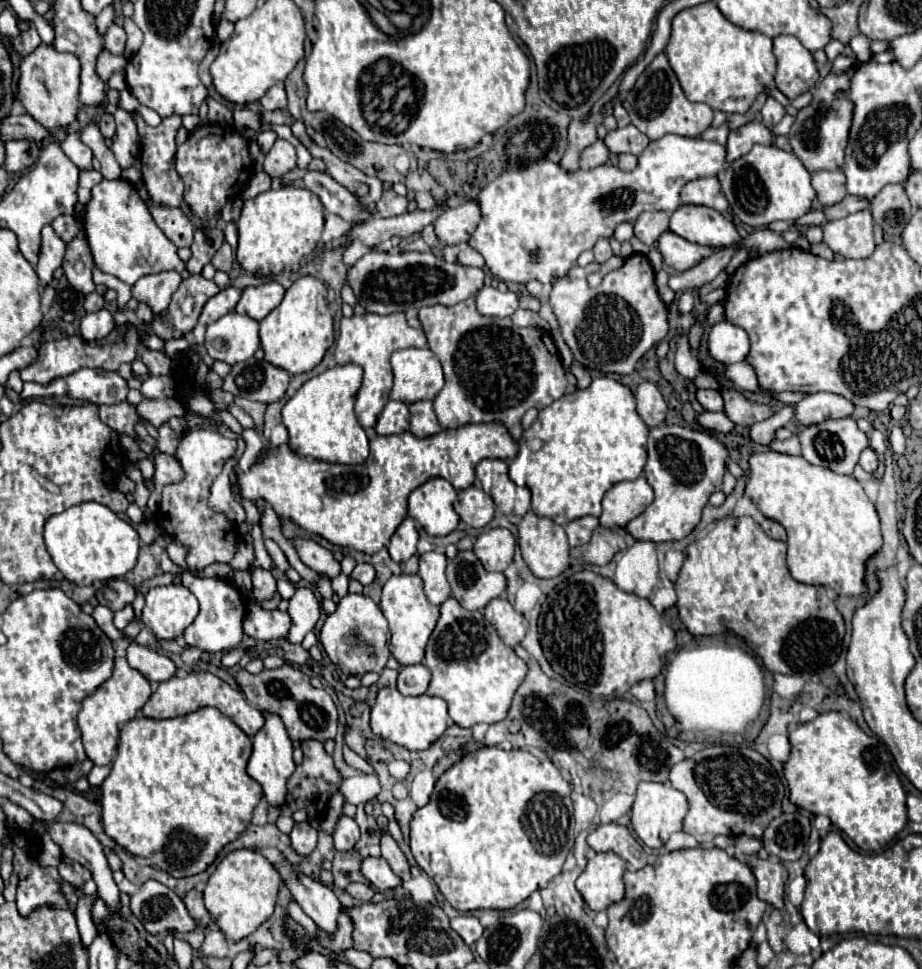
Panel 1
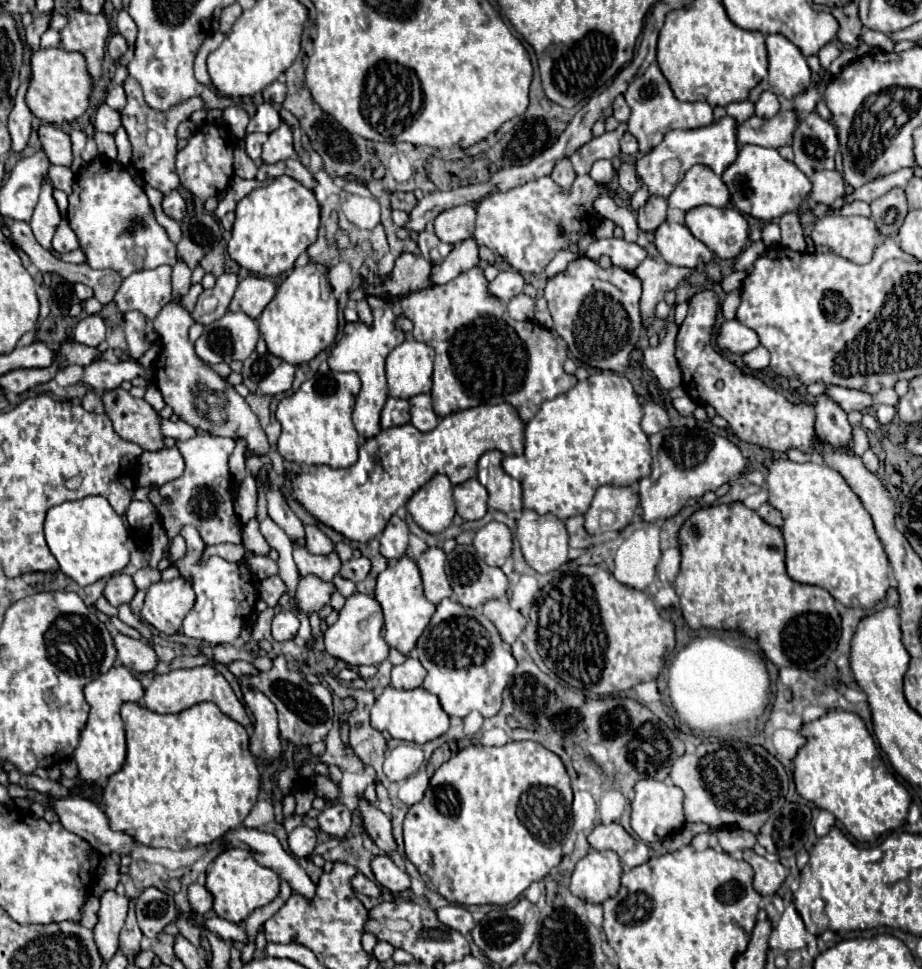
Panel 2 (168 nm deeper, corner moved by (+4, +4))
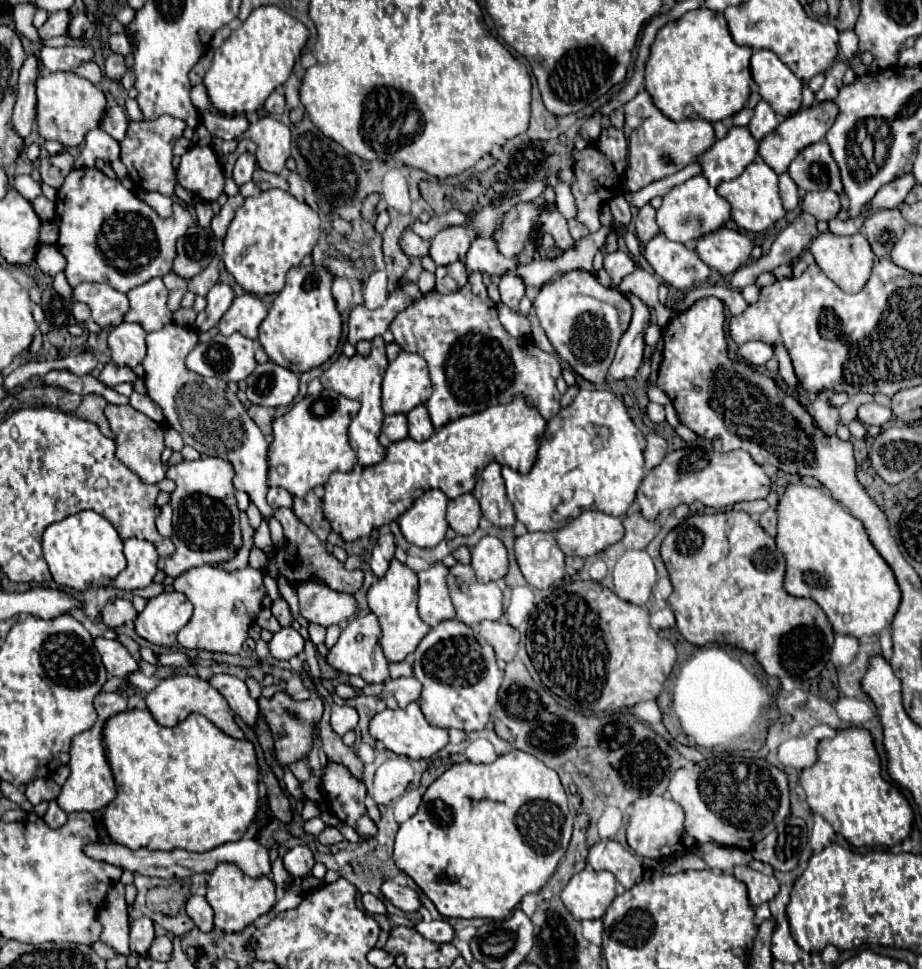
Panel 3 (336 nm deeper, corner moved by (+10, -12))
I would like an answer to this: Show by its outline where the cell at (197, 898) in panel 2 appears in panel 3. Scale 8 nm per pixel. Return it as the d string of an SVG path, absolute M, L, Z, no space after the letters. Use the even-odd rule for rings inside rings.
M192 896L186 902L186 912L202 932L212 932L214 912L212 912L212 906L208 904L208 900L204 896Z

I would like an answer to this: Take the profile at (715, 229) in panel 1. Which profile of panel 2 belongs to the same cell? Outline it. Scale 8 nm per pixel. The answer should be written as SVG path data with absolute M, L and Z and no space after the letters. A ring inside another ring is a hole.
M696 206L686 212L684 226L718 258L736 258L748 240L748 222L734 208Z

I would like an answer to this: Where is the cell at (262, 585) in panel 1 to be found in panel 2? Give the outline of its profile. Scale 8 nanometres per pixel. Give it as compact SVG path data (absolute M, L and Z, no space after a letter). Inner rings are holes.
M280 576L264 578L258 584L258 596L260 596L260 600L264 600L272 608L278 604L278 598L284 594L284 590L286 590L286 586L284 586L284 582L282 582Z

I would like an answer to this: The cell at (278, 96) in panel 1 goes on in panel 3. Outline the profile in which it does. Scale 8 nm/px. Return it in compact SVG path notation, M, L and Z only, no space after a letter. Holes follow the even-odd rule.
M276 90L276 92L272 92L272 94L268 96L268 100L266 100L266 104L264 104L264 110L266 110L270 116L278 118L278 116L284 112L284 106L286 106L284 94Z

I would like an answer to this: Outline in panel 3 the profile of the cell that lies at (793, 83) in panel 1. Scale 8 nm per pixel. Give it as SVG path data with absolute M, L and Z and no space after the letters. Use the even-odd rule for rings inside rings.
M770 50L752 54L752 78L764 102L780 116L790 116L802 108L802 80Z

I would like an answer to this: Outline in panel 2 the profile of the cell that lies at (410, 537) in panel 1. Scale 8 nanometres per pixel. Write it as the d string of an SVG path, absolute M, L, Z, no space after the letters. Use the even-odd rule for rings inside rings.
M392 516L388 526L384 528L382 536L380 536L380 552L384 558L388 560L398 560L404 556L406 548L408 548L408 524L404 520L400 520L398 516Z

